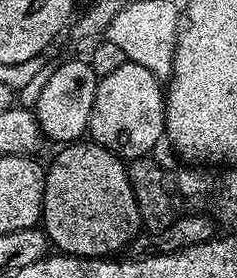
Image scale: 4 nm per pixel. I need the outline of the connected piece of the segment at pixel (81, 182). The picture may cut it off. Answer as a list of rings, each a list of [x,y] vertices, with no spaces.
[[[74,141],[58,151],[45,172],[41,210],[43,230],[50,244],[58,252],[86,259],[124,252],[143,227],[126,164],[92,141]]]

